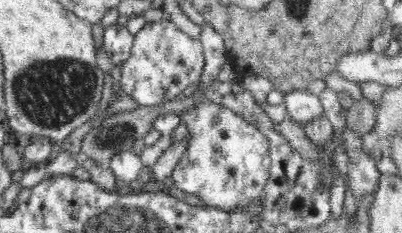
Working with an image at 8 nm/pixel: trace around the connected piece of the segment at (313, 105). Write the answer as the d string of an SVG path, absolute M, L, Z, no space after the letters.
M294 91L283 94L283 100L288 112L288 117L296 120L304 128L325 116L320 97L310 91Z

